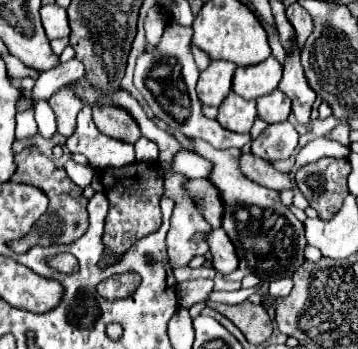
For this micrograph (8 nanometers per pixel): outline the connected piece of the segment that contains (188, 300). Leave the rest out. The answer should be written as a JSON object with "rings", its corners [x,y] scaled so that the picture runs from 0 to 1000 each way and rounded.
{"rings":[[[550,799],[500,811],[494,819],[500,874],[528,885],[539,871],[578,862],[581,845],[595,831],[595,822],[598,808],[592,799]]]}

